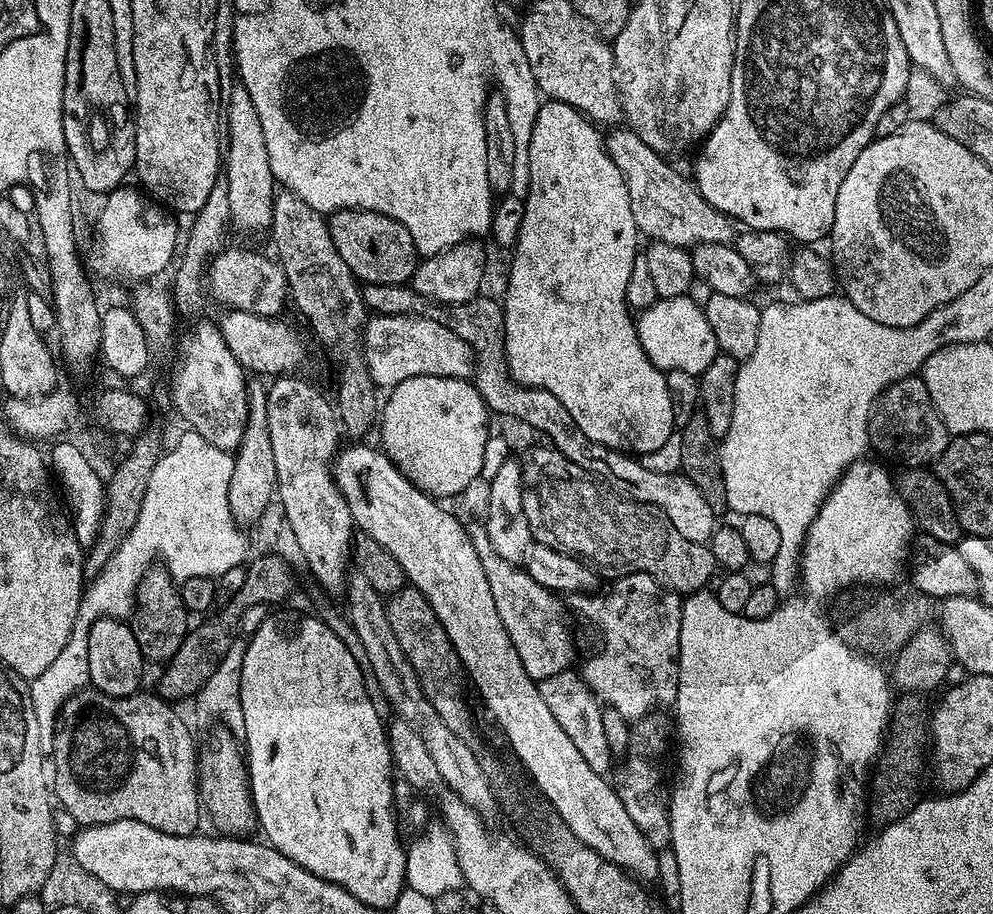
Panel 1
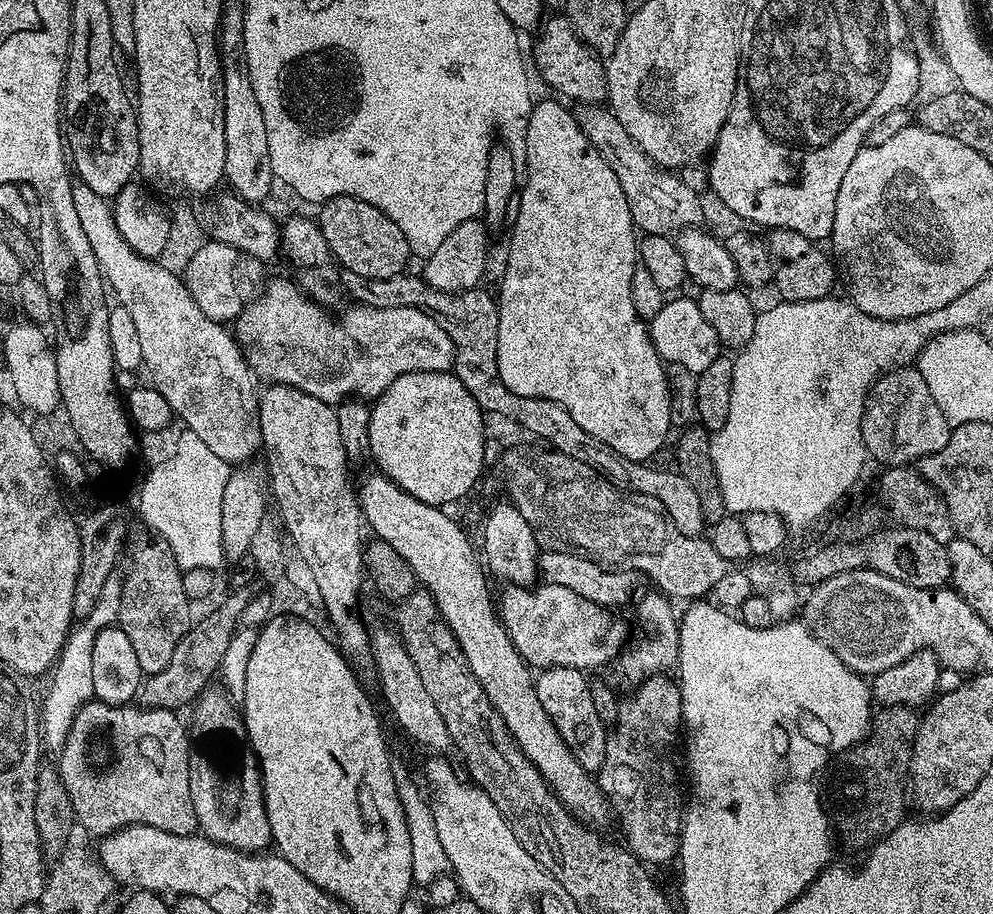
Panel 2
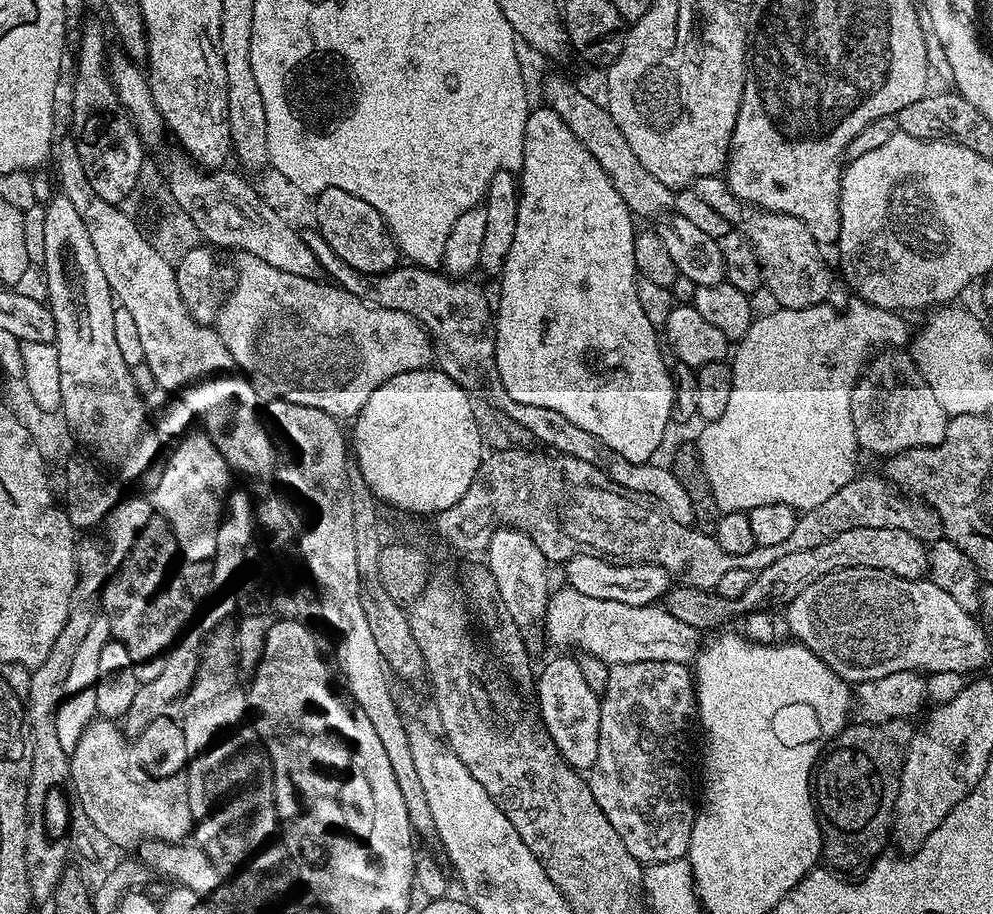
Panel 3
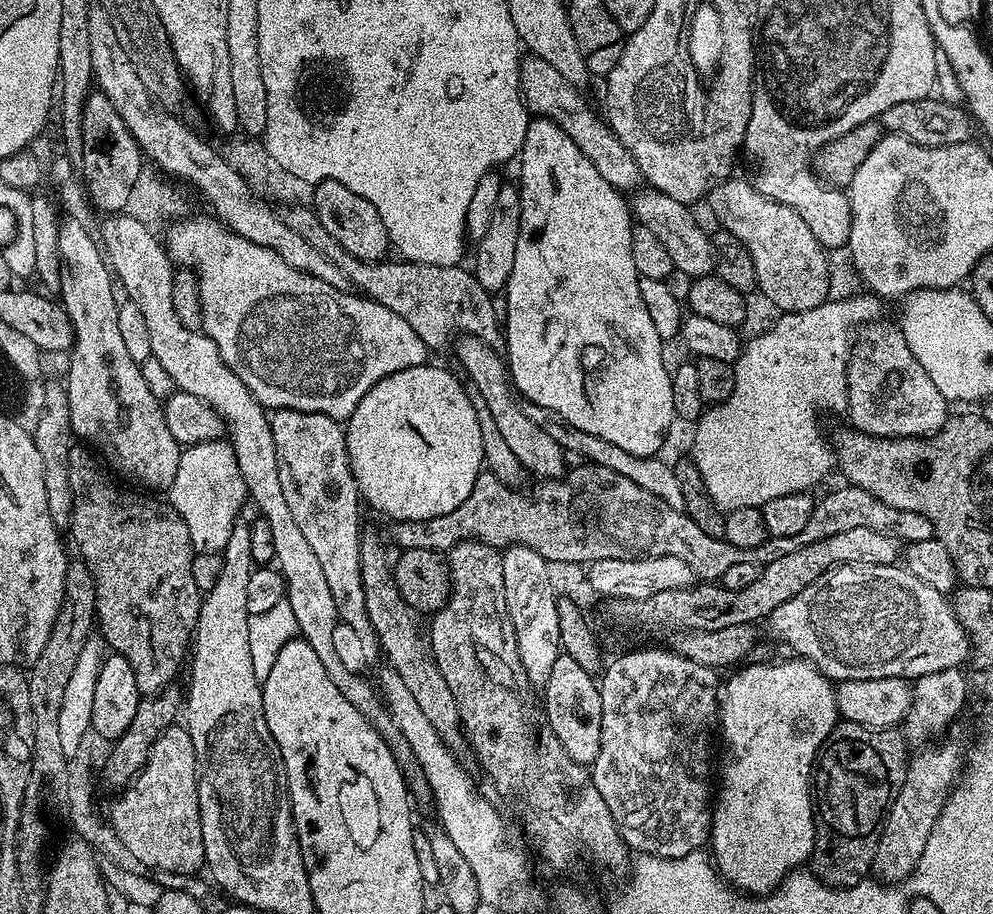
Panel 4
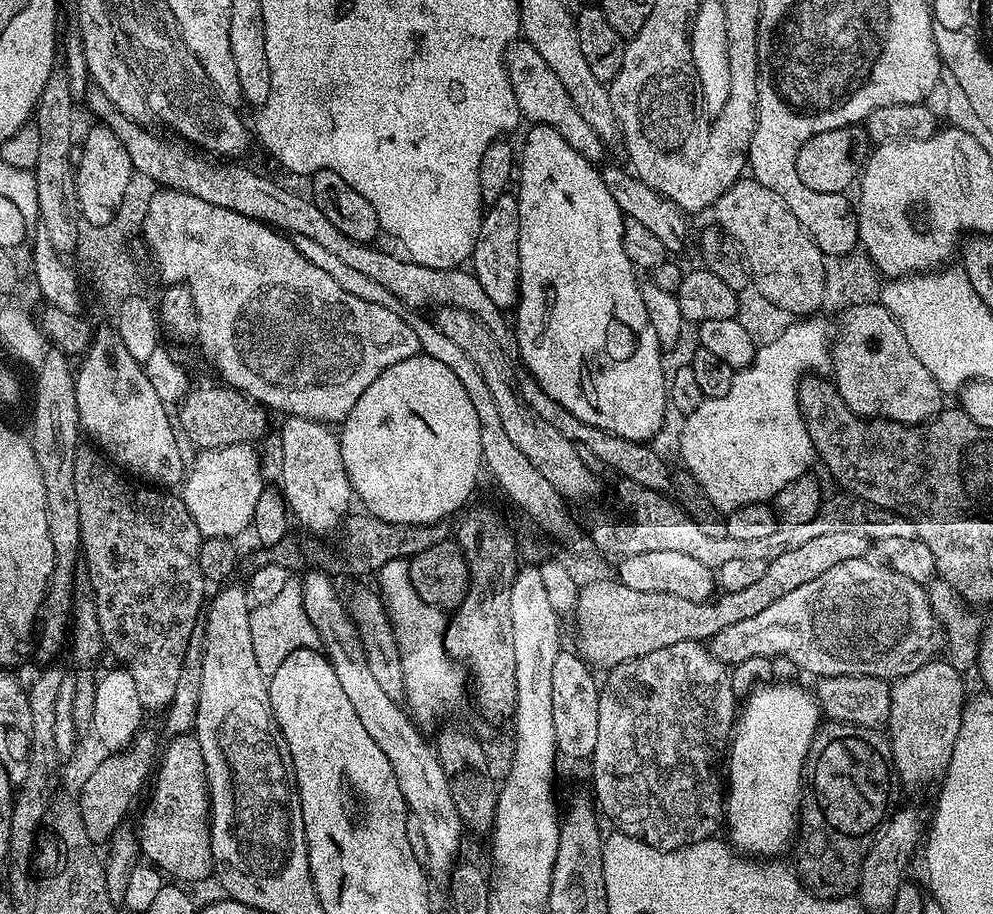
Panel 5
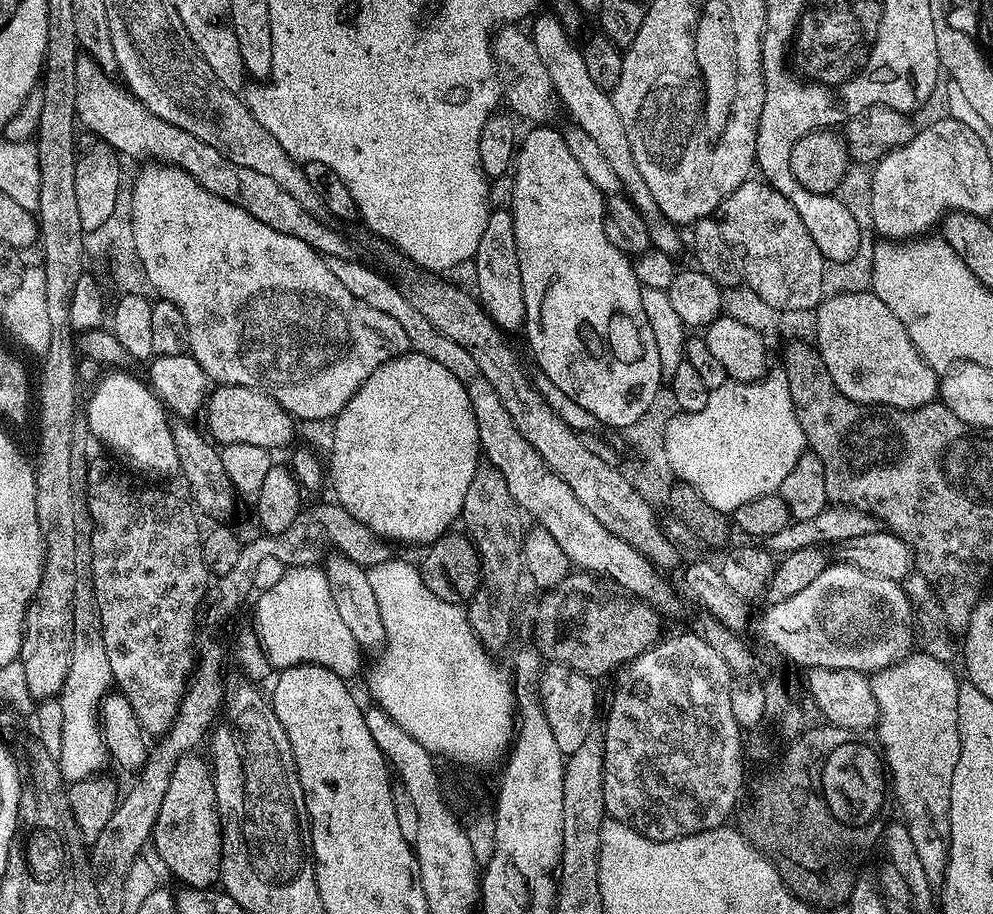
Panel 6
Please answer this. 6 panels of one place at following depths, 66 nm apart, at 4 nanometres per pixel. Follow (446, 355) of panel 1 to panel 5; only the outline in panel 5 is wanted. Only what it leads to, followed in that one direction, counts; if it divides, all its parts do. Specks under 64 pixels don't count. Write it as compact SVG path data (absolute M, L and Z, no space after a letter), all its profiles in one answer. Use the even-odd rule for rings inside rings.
M161 187L160 192L153 191L146 200L146 211L143 213L144 240L152 251L152 260L160 271L160 276L168 284L184 284L190 290L190 298L194 298L194 306L198 312L198 348L208 355L208 360L220 371L220 376L225 385L244 393L250 400L273 413L284 412L285 417L301 416L311 420L323 420L329 426L336 426L343 422L354 410L354 402L362 398L362 393L370 387L370 382L382 374L382 370L390 370L394 362L406 362L406 358L420 352L418 334L410 330L407 319L394 308L378 306L374 302L362 302L362 298L354 298L354 294L346 294L326 270L318 270L312 262L307 260L295 248L285 235L260 224L257 220L246 218L234 210L226 210L222 206L214 206L210 202L202 202L202 198L194 198L194 194L179 192L173 188Z

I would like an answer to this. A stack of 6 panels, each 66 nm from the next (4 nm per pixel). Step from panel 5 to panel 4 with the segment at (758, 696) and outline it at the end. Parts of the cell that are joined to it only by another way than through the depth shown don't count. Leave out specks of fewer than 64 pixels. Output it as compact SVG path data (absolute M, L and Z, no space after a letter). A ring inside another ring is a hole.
M799 658L791 659L792 660L784 660L781 662L781 664L776 664L777 662L762 664L749 663L747 665L748 668L741 667L739 670L736 670L741 670L741 672L734 673L733 676L725 682L725 684L723 681L722 687L718 692L718 724L719 727L724 727L724 769L722 769L720 772L720 788L718 784L718 791L715 793L714 803L712 805L712 823L710 825L710 849L712 848L712 852L710 851L710 856L716 865L717 872L720 873L721 877L723 877L723 879L727 881L731 887L739 890L741 893L751 894L753 896L762 896L771 892L774 888L779 888L780 883L784 881L785 876L787 876L789 872L799 869L801 866L807 865L809 861L811 861L812 851L816 845L816 814L814 811L814 793L810 787L810 777L813 775L816 758L820 748L824 744L825 738L828 737L830 733L832 733L832 729L835 728L838 723L836 696L834 693L833 681L829 680L827 676L823 676L822 673L817 670L813 664L808 663L807 660L801 660Z

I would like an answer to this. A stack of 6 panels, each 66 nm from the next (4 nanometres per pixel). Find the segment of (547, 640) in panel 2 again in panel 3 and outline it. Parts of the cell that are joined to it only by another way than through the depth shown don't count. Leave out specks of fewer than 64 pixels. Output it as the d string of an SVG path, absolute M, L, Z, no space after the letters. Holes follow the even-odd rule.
M567 586L551 593L548 609L542 621L542 629L548 635L550 643L556 650L572 650L576 648L581 653L588 653L594 658L611 666L613 664L633 664L634 662L674 662L675 664L691 665L702 651L700 644L701 633L694 626L686 626L674 614L668 612L667 607L659 603L646 606L626 606L626 602L610 602L606 598L590 598L586 594L578 594L578 590Z

